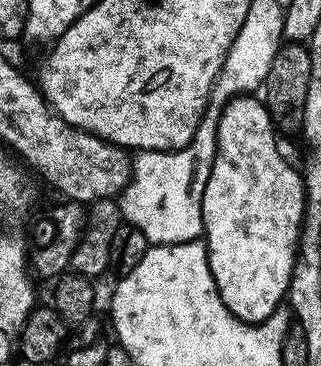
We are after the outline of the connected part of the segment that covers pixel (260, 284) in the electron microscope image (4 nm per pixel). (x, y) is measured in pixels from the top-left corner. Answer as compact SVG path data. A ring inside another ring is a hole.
M238 94L236 97L228 100L223 110L221 110L221 120L217 126L217 152L215 153L215 161L211 169L211 177L207 177L207 189L203 189L203 205L201 206L203 225L205 226L203 242L207 249L207 257L209 258L209 272L211 277L215 277L217 292L221 294L221 300L227 305L227 309L236 319L241 319L245 323L261 323L267 317L271 317L271 313L275 310L273 291L288 292L291 269L297 256L297 242L301 236L301 218L305 215L305 180L302 172L298 168L296 171L281 156L281 151L277 148L278 132L275 130L275 124L269 115L269 109L260 98L253 98L257 97L254 97L252 94Z

